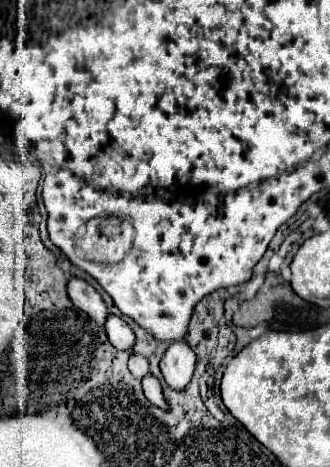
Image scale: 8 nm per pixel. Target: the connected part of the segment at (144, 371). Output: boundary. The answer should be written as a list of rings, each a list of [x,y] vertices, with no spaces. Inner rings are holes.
[[[130,355],[128,367],[130,367],[130,373],[132,373],[138,381],[142,381],[146,375],[150,375],[150,369],[148,369],[148,359],[144,359],[142,355]]]

